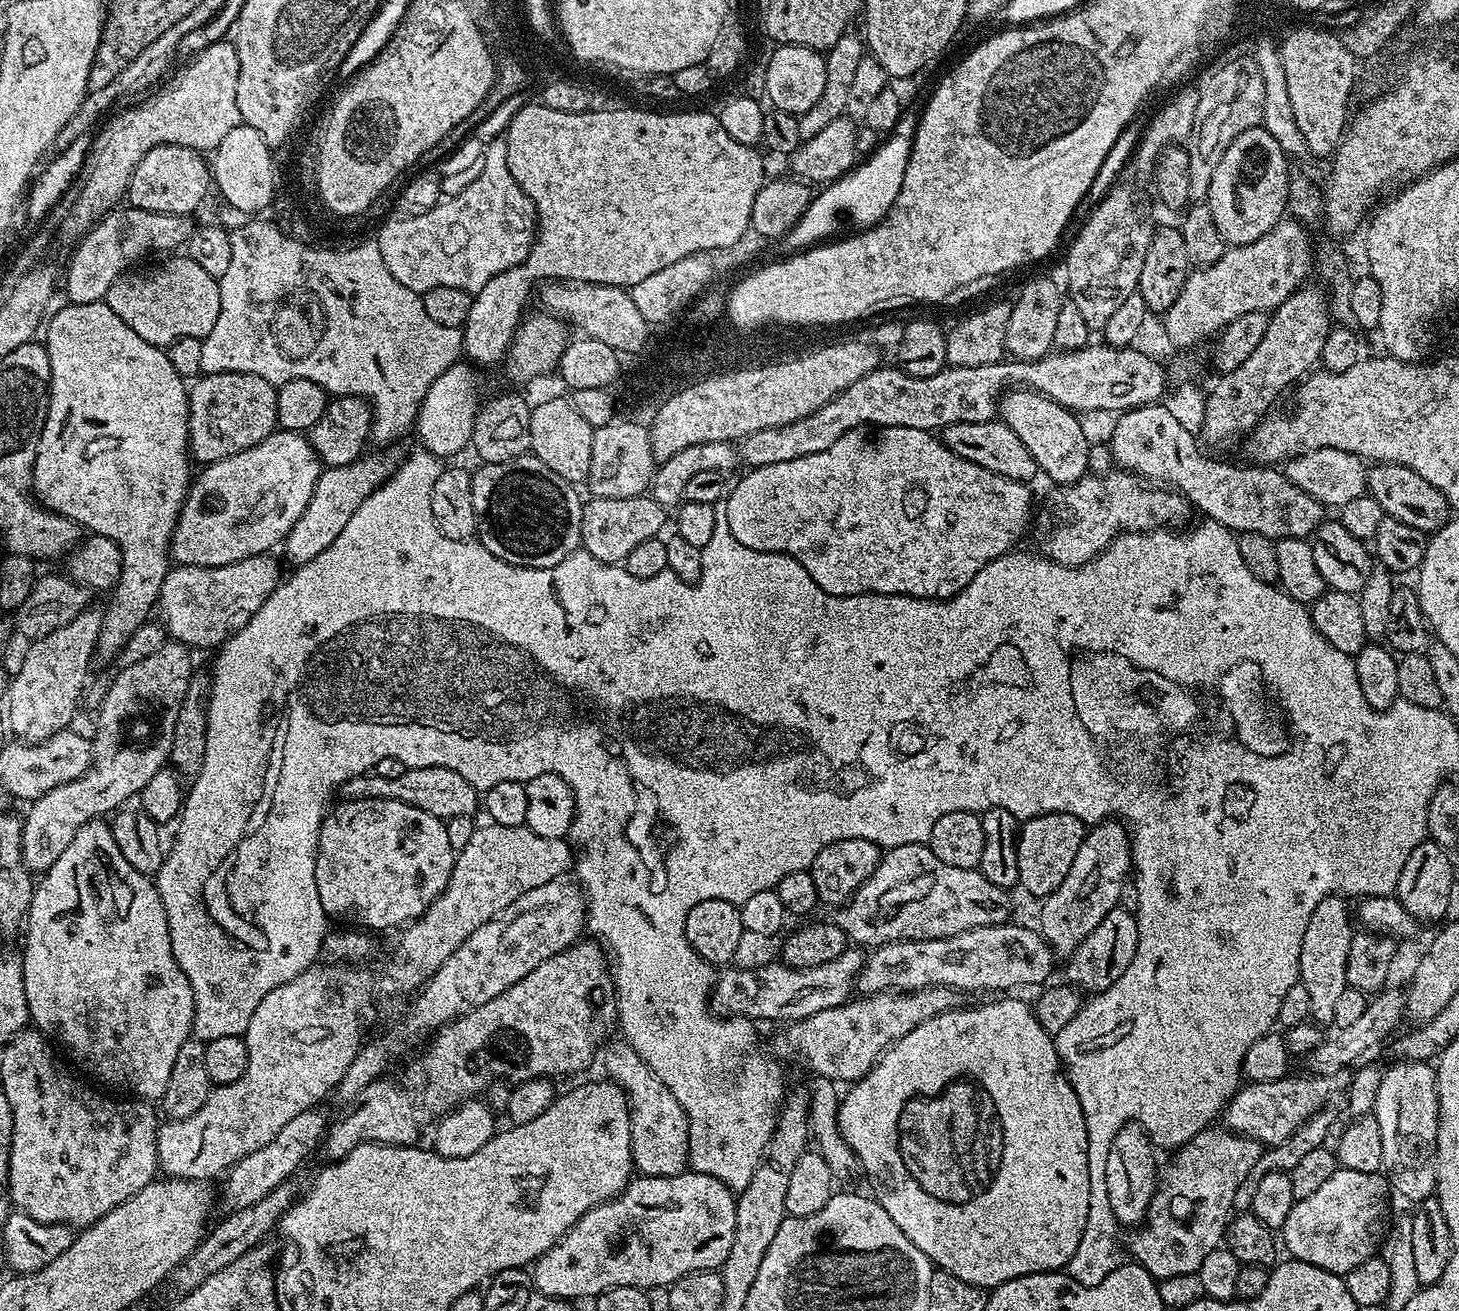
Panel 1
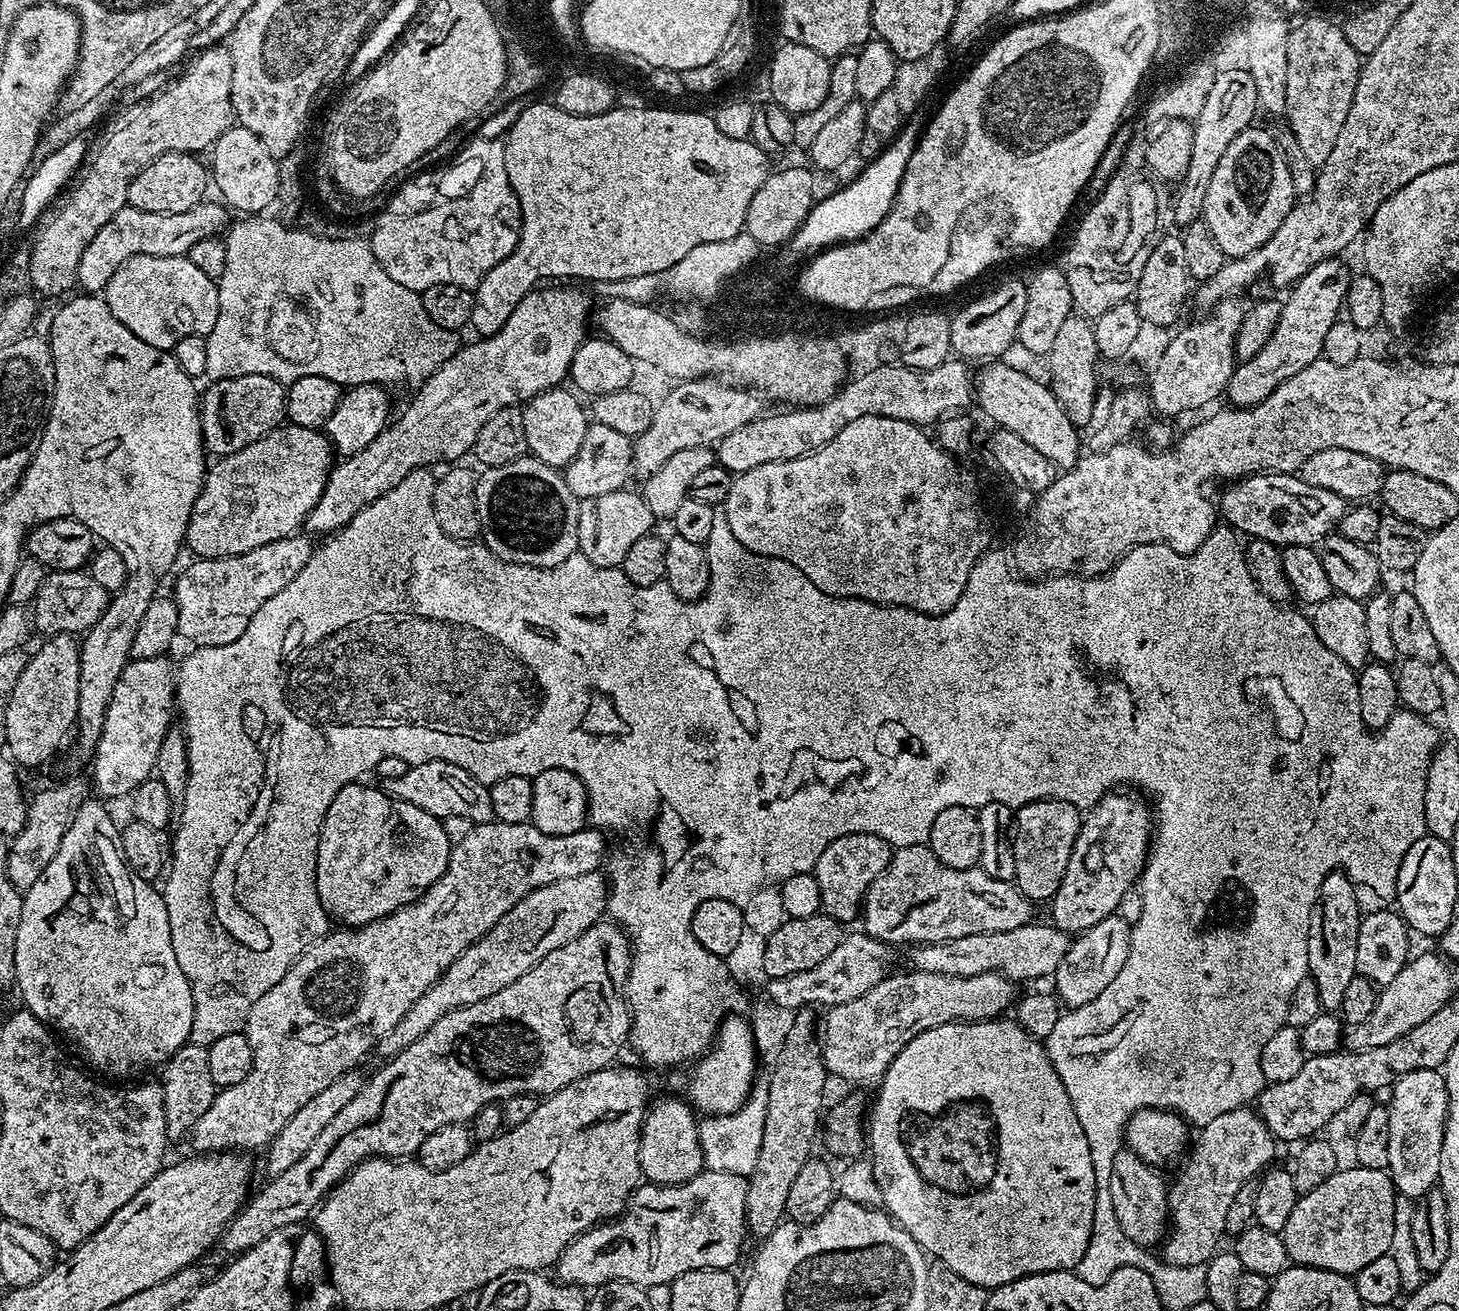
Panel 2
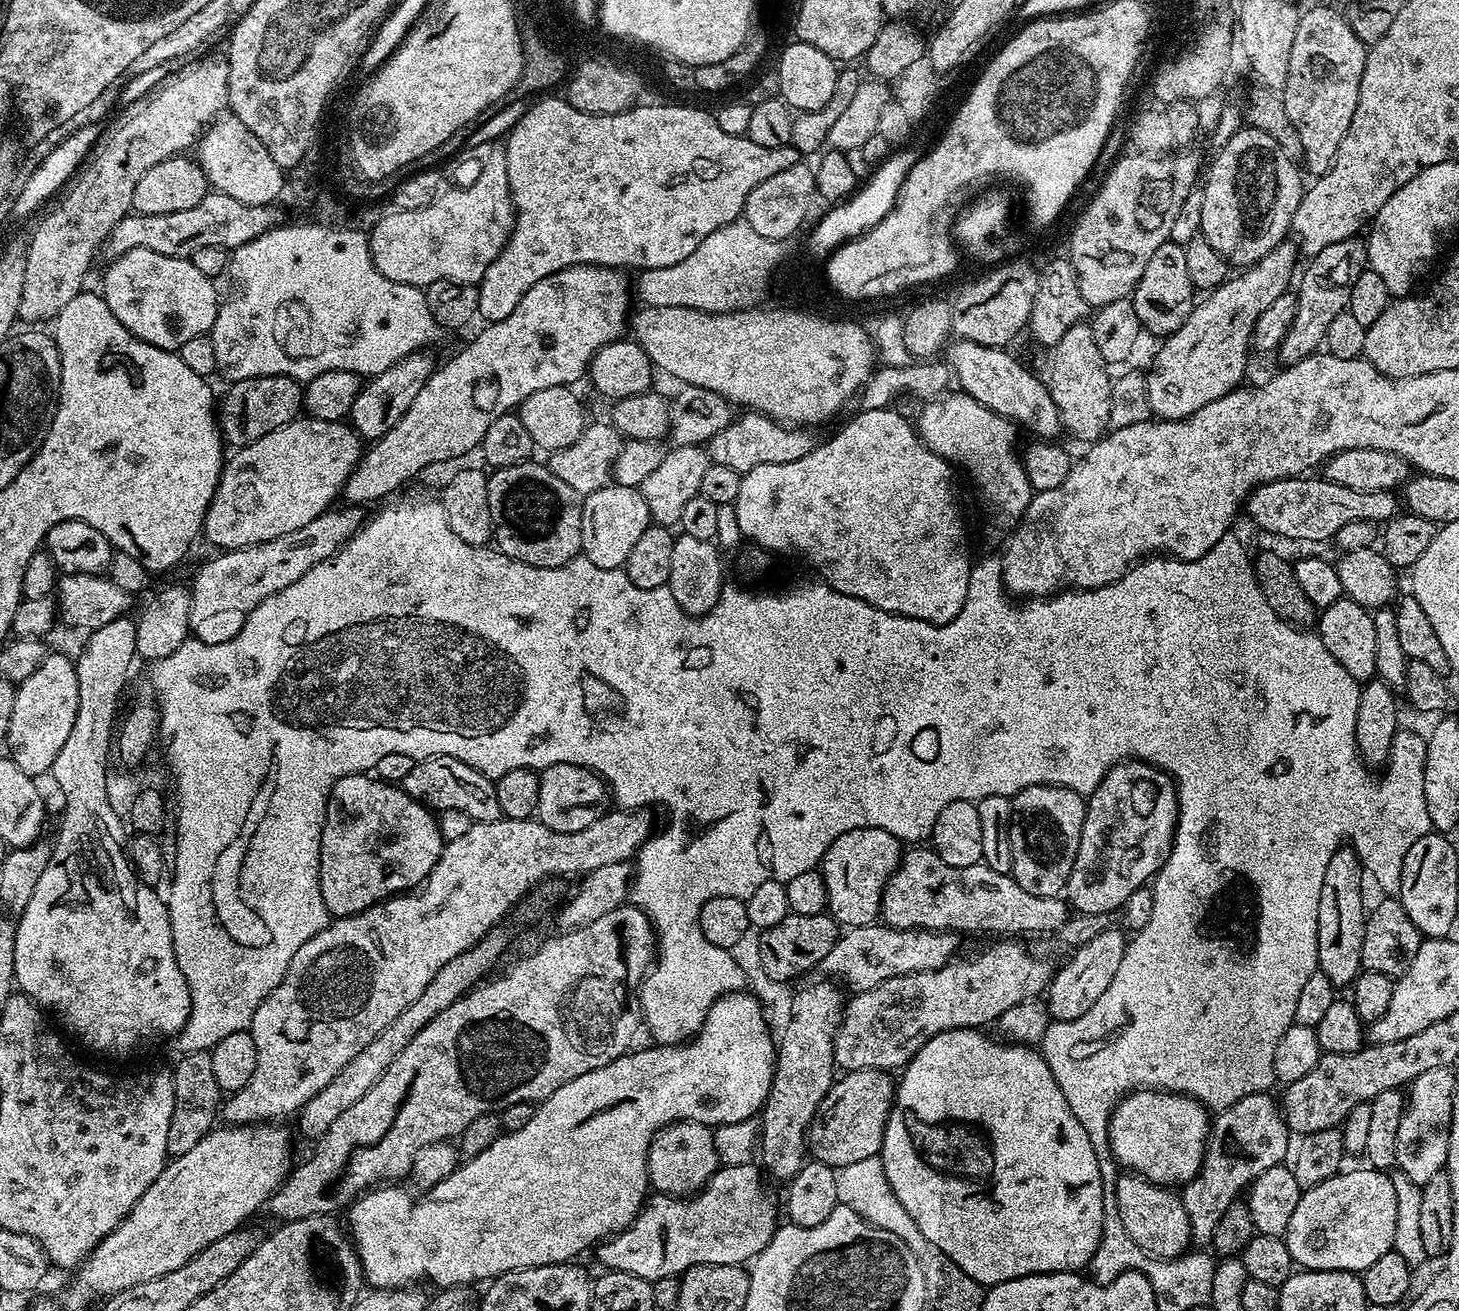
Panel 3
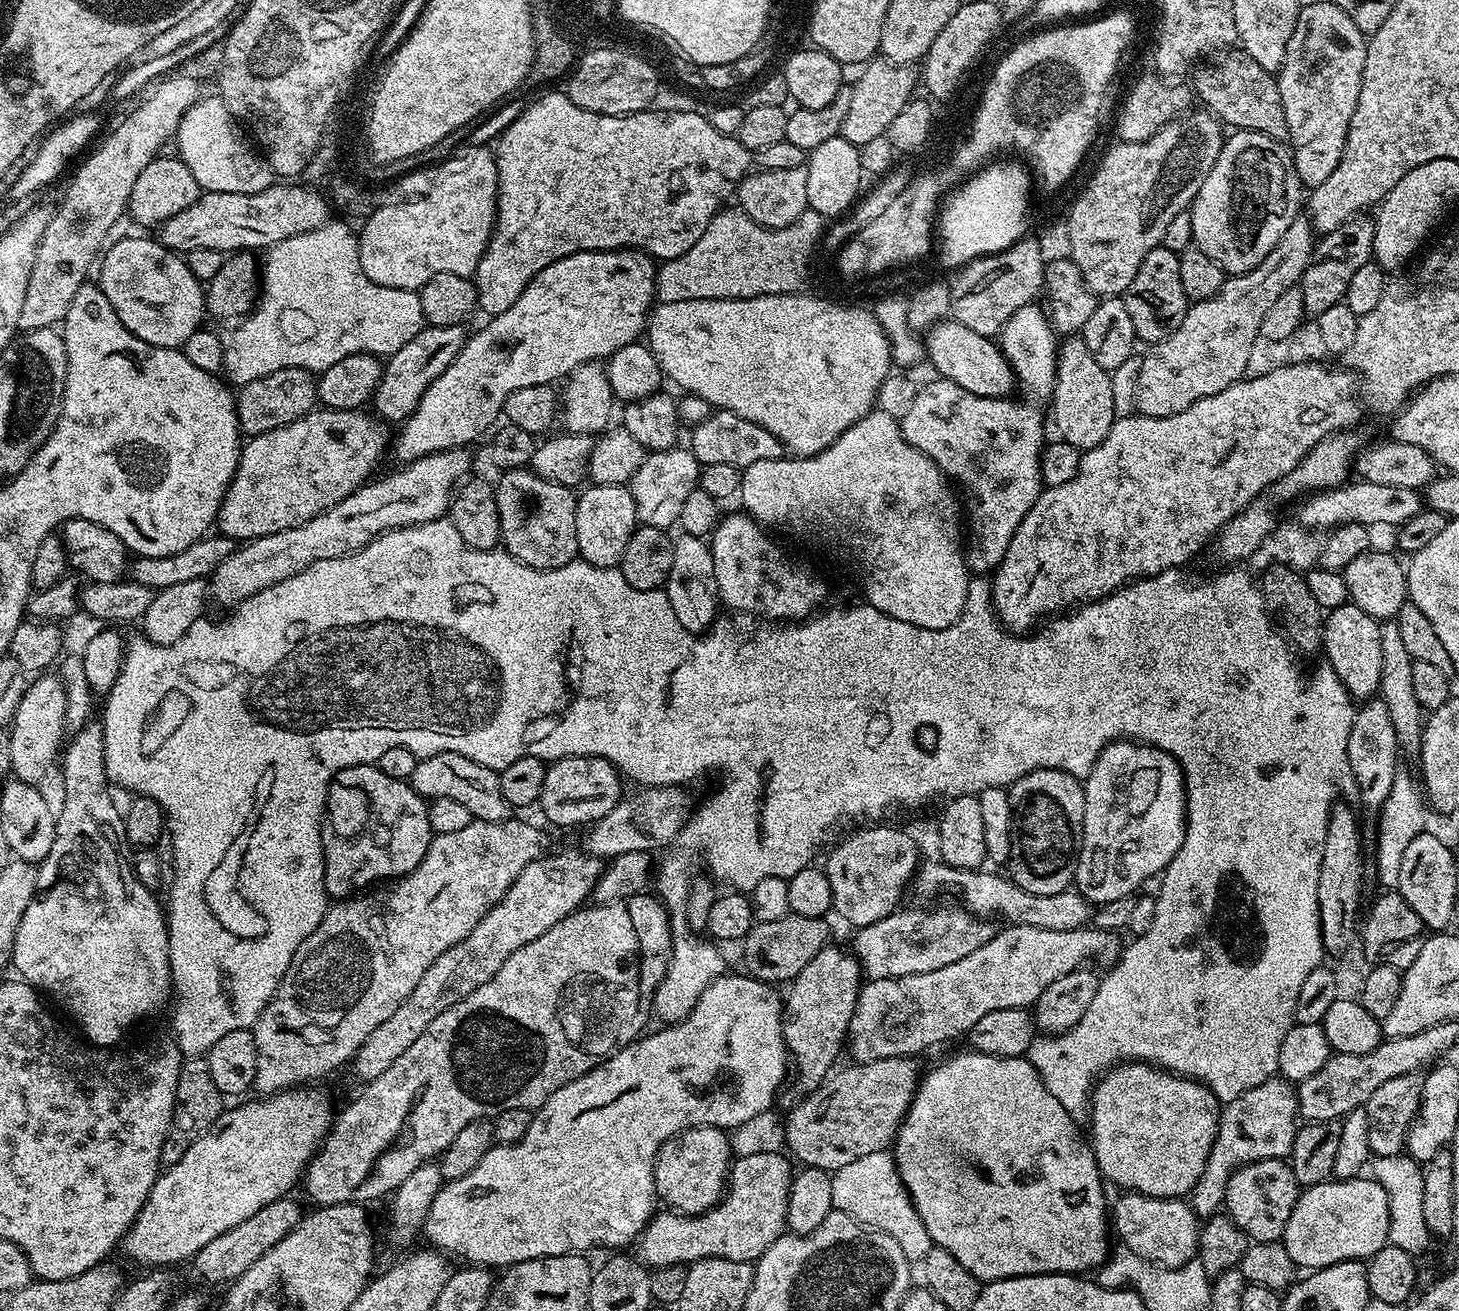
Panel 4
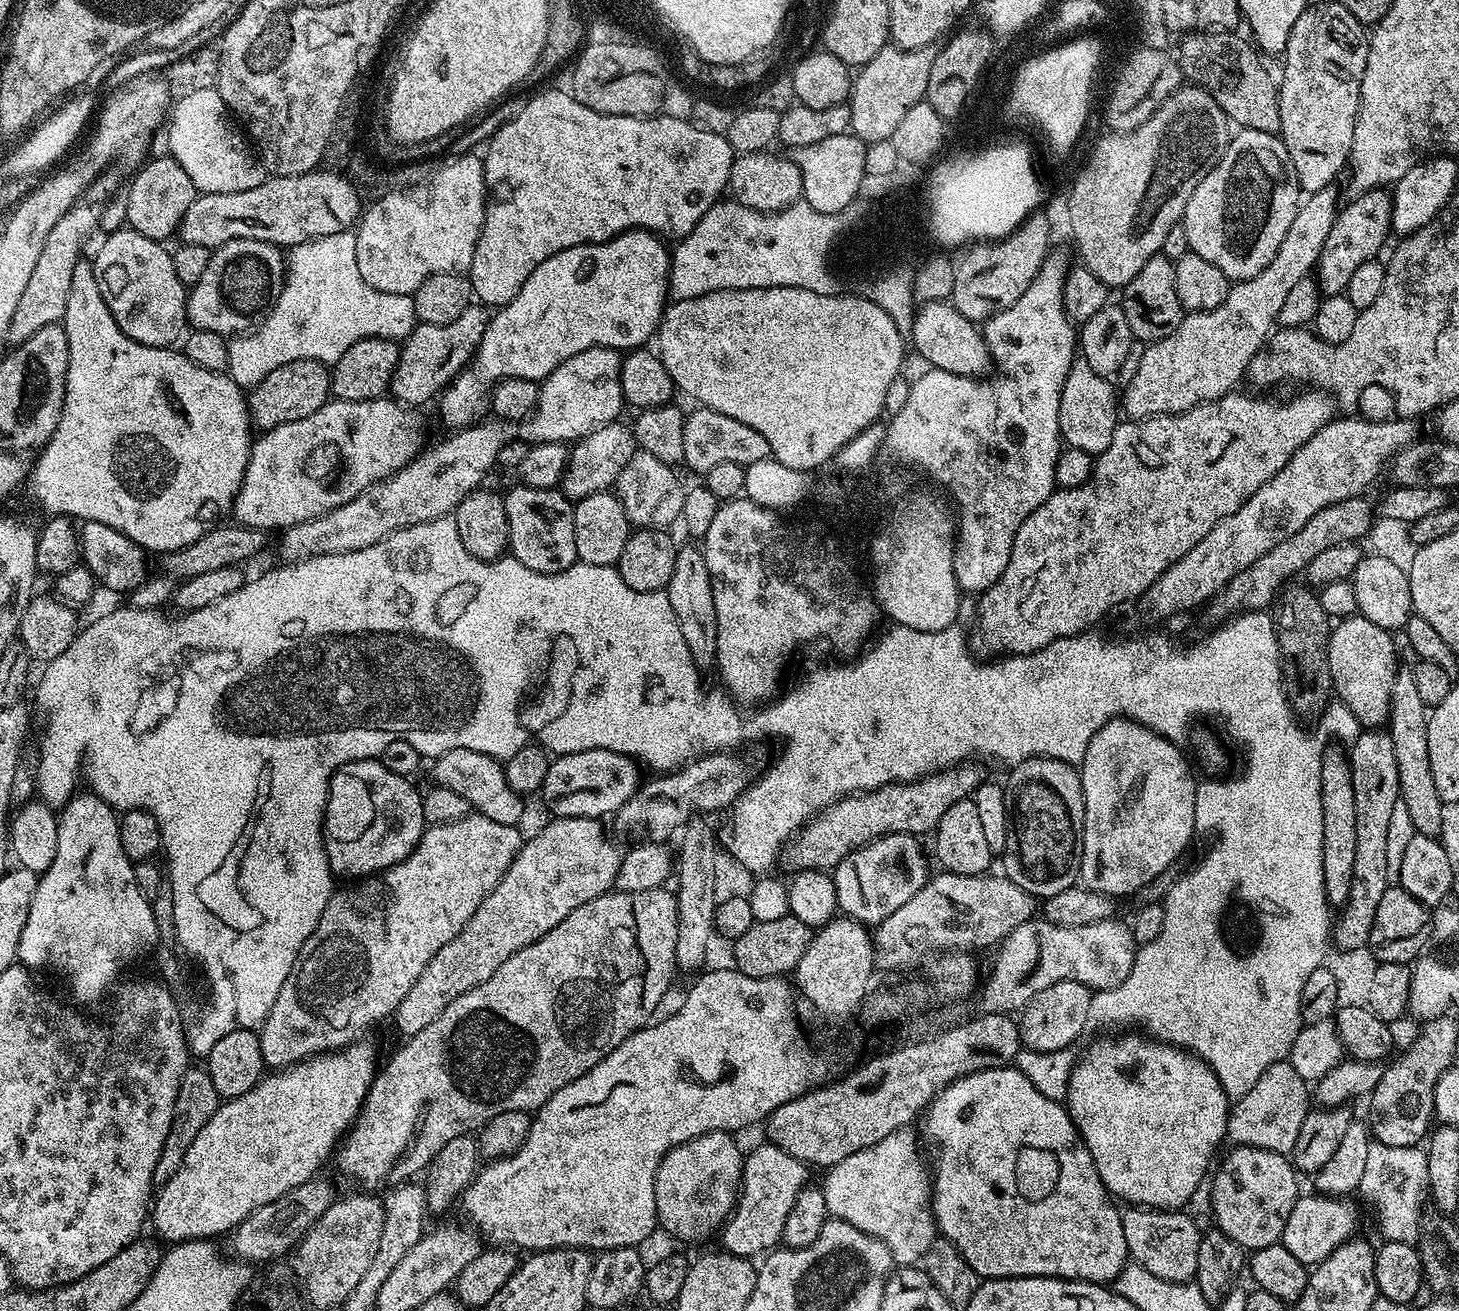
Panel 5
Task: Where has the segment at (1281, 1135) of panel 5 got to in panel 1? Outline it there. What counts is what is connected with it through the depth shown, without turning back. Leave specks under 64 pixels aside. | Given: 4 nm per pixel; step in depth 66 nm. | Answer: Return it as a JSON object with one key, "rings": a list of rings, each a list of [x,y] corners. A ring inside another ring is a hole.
{"rings":[[[1209,1126],[1199,1132],[1190,1142],[1175,1149],[1172,1161],[1163,1165],[1156,1182],[1156,1193],[1150,1206],[1146,1222],[1135,1229],[1132,1241],[1127,1241],[1126,1248],[1132,1251],[1131,1259],[1141,1264],[1151,1274],[1153,1280],[1159,1282],[1178,1278],[1182,1274],[1199,1273],[1202,1261],[1210,1250],[1221,1247],[1225,1239],[1233,1215],[1234,1194],[1238,1186],[1246,1179],[1258,1162],[1262,1153],[1262,1145],[1249,1136],[1237,1136],[1235,1132],[1225,1130],[1220,1126]]]}

